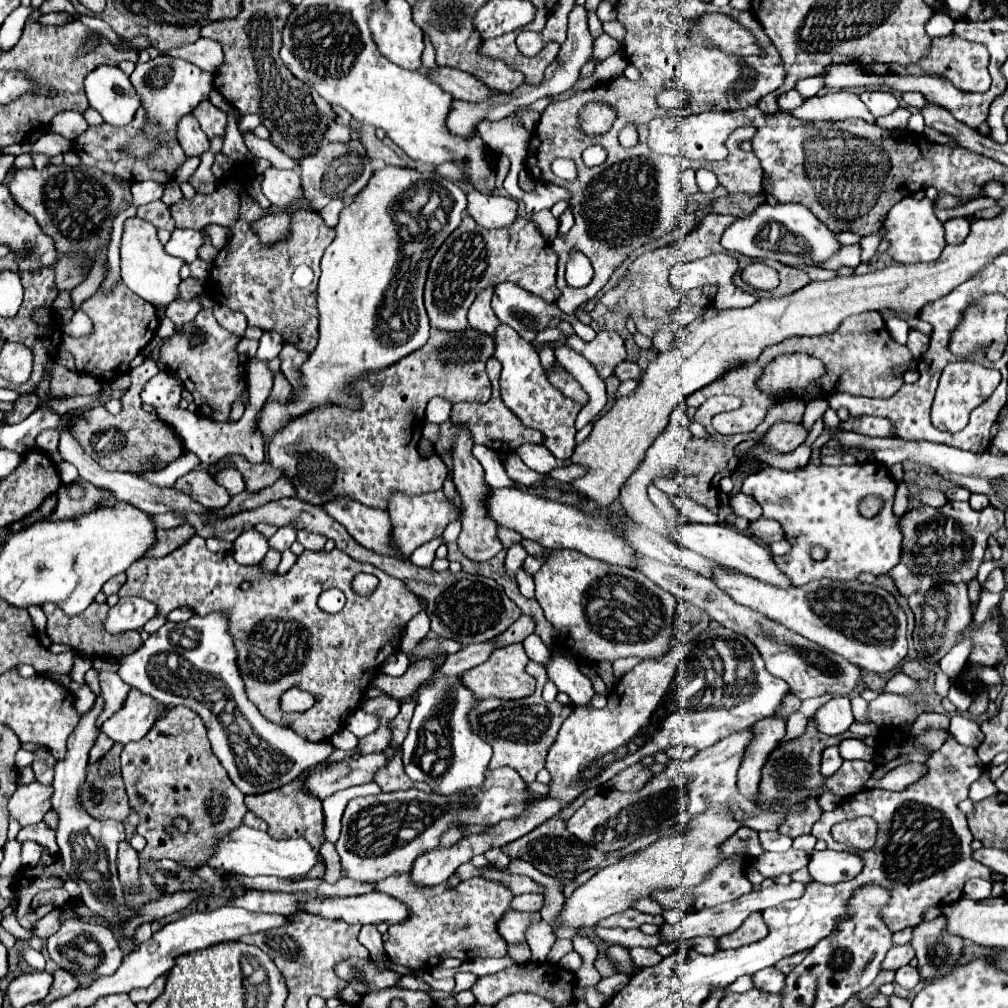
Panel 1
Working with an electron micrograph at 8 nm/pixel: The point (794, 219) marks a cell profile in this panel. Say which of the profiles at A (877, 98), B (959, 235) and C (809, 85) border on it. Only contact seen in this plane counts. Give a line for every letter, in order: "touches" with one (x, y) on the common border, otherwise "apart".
A: apart
B: apart
C: apart

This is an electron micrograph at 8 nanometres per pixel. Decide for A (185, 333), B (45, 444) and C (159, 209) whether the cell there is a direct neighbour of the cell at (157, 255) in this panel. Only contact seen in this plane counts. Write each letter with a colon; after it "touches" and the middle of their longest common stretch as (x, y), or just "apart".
A: apart
B: apart
C: touches (147, 221)

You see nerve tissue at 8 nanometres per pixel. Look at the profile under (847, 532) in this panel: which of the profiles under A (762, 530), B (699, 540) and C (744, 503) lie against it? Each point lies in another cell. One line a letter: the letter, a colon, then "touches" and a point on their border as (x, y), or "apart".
A: touches (777, 522)
B: touches (781, 570)
C: touches (755, 500)

